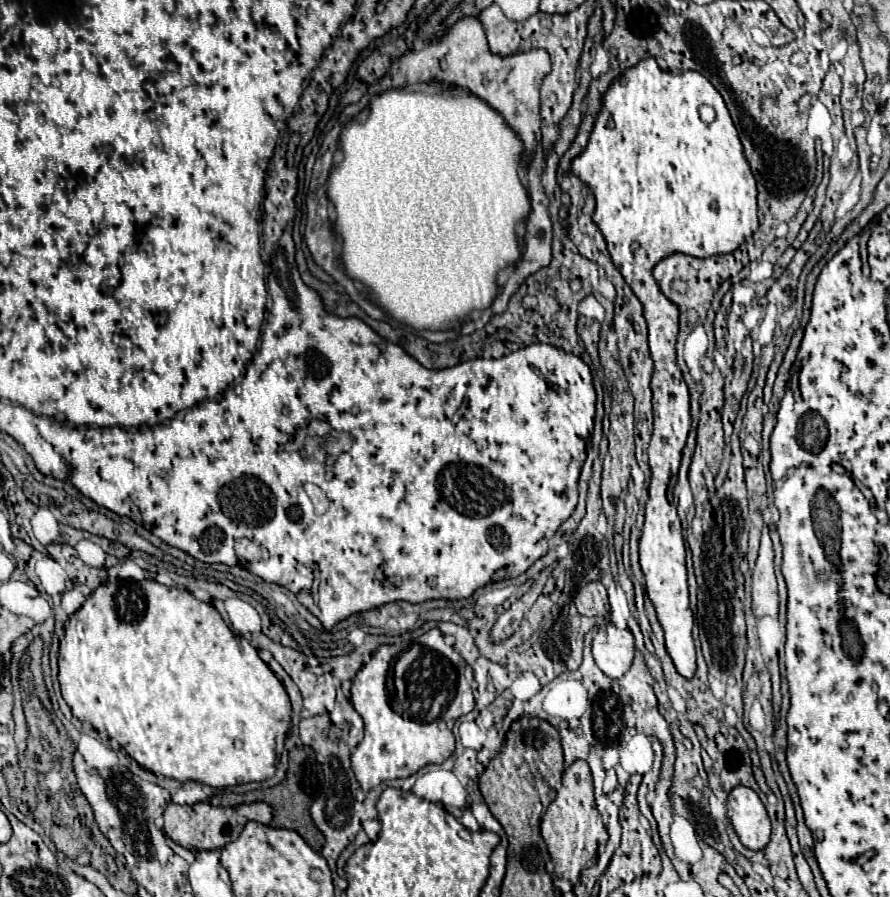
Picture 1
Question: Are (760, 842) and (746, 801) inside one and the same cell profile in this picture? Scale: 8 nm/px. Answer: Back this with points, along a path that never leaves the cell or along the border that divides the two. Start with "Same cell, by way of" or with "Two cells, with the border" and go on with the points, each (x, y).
Same cell, by way of (756, 845)

